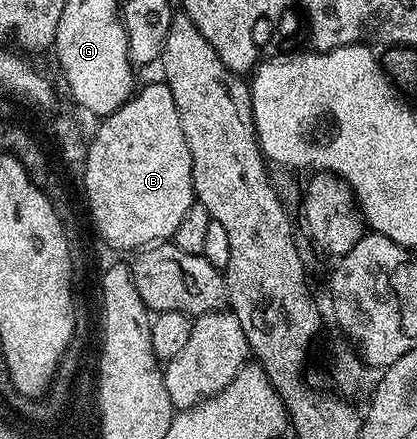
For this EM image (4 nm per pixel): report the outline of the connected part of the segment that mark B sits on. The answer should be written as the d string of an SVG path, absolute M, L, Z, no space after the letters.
M165 81L150 82L146 87L139 89L137 93L130 97L116 112L105 115L98 126L98 131L94 134L94 139L89 139L84 150L84 169L80 175L82 186L86 189L86 202L90 205L90 218L94 221L94 226L98 229L98 234L114 250L137 251L151 244L157 244L173 239L176 227L180 220L184 220L184 215L188 212L190 205L196 201L194 196L194 181L192 180L192 152L188 152L188 140L184 140L184 128L180 128L180 112L176 112L176 100L172 100L172 92Z

